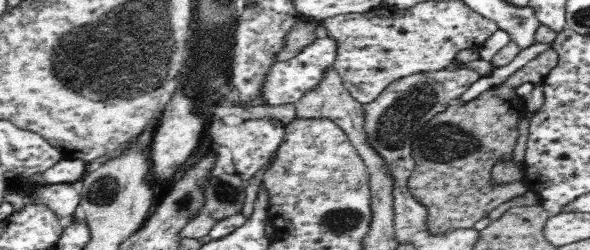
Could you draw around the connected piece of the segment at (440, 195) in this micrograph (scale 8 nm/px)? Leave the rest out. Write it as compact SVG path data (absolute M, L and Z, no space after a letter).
M552 48L546 49L544 53L540 53L538 57L535 57L534 59L532 59L532 61L529 61L522 69L519 69L518 71L516 71L516 73L514 73L514 75L511 75L506 81L504 81L504 83L501 83L494 88L490 88L489 90L484 91L484 93L480 93L478 97L472 99L471 101L452 101L446 111L432 117L431 121L424 123L424 125L419 129L416 136L409 140L412 150L411 156L415 159L415 168L412 170L411 176L409 177L408 187L409 190L412 192L412 195L416 199L418 199L420 203L423 203L430 211L427 217L427 226L432 233L447 233L448 231L456 229L474 228L475 223L478 223L478 221L480 221L481 219L488 217L489 213L493 209L496 209L496 207L502 205L502 203L506 203L506 201L509 202L511 199L514 199L514 197L520 197L520 195L526 196L522 201L522 206L530 207L541 205L541 199L535 191L532 191L530 188L524 186L521 183L495 183L495 181L493 181L492 179L491 171L498 162L509 162L510 160L512 160L512 151L514 151L514 147L519 137L518 124L523 118L526 117L527 111L522 110L522 105L524 105L524 103L522 103L523 99L516 94L516 88L520 87L520 85L522 85L523 83L542 82L546 75L550 73L550 70L556 67L558 60L559 55L556 53L556 50Z

